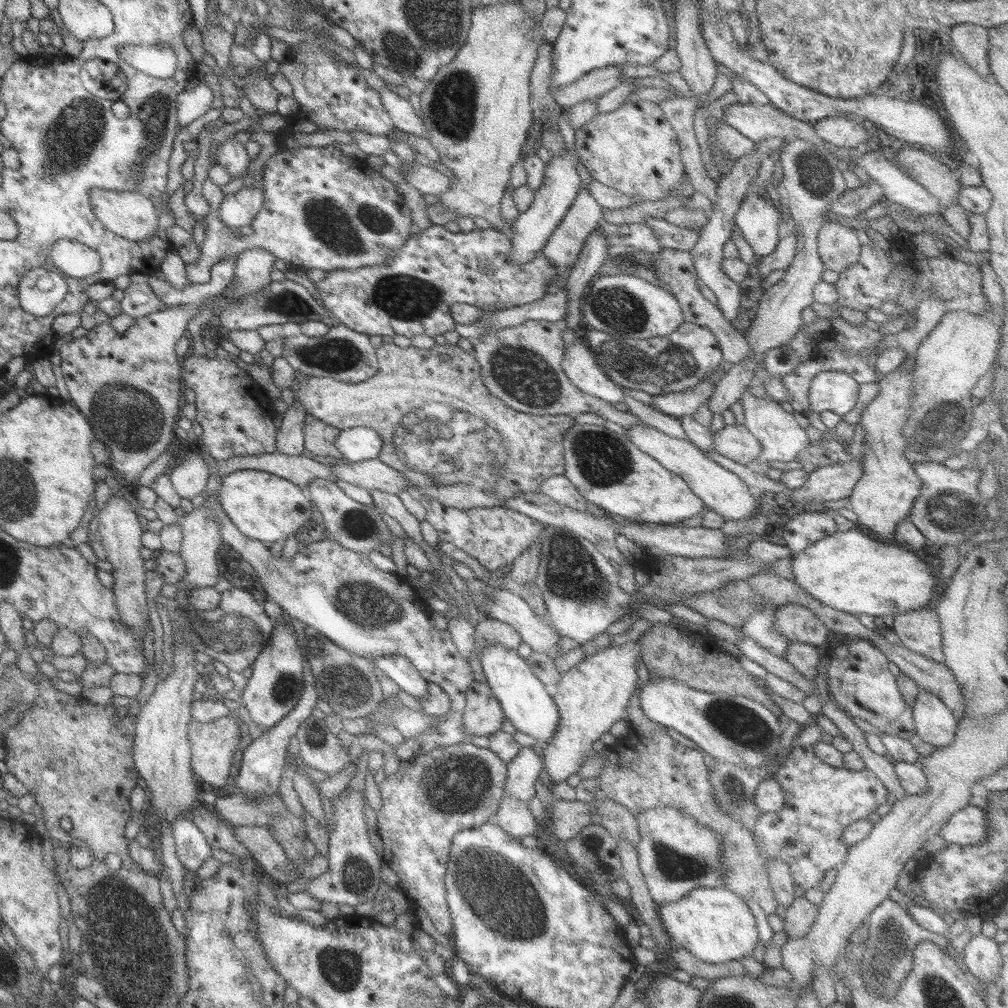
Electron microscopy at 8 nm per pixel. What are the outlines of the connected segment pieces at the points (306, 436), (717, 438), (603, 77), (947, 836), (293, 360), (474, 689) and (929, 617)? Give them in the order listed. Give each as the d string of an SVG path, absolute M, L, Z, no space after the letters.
M308 413L305 416L302 428L304 452L311 452L313 456L331 456L341 459L342 454L334 447L334 440L339 429L332 428L311 417Z
M734 424L712 432L710 449L737 464L747 465L758 455L760 446L742 425Z
M615 65L596 68L575 80L575 82L565 84L563 88L555 89L552 97L562 109L570 108L578 102L595 100L615 88L617 82L623 76L619 72L620 69L621 66Z
M966 805L957 810L939 830L938 836L948 844L971 846L987 837L987 820L983 809Z
M341 324L329 327L323 336L307 337L297 334L282 337L282 340L280 357L298 374L329 377L339 382L355 384L373 376L378 369L377 358L373 346L369 344L368 336L353 332Z
M471 681L466 688L465 700L462 712L462 728L465 728L463 742L471 740L472 736L484 740L500 730L501 722L504 721L501 707L483 681Z
M921 606L897 614L889 628L899 638L903 648L933 662L943 662L940 626L934 610Z

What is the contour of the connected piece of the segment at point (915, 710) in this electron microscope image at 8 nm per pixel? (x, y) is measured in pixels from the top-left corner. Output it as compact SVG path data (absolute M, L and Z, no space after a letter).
M920 688L911 707L914 734L920 740L935 749L953 740L958 719L934 694Z

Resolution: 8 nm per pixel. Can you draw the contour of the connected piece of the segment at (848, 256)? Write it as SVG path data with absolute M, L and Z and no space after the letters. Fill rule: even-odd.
M826 220L816 234L816 251L824 270L841 273L857 262L860 242L853 231L837 221Z

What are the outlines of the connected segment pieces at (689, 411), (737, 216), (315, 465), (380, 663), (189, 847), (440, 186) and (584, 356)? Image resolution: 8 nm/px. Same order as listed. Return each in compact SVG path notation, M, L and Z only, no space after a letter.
M720 365L716 370L712 370L703 377L701 383L689 390L683 392L663 393L663 396L650 396L650 406L675 419L681 419L683 416L692 416L693 412L707 401L715 384L712 376L715 373L725 374L727 367Z
M752 191L745 193L734 214L735 228L757 259L767 256L775 248L782 232L782 222L780 210L767 197Z
M273 452L255 456L232 456L216 464L215 469L221 478L238 470L258 470L284 478L304 490L313 479L336 480L330 472L330 465L313 461L304 454L287 456Z
M394 654L394 656L382 656L372 658L370 661L379 674L385 674L395 682L395 686L401 692L409 694L412 698L427 696L427 681L412 667L405 657Z
M185 815L179 816L171 824L171 835L175 841L176 858L182 866L189 871L196 871L201 862L211 854L211 847L193 825L192 821L187 820Z
M389 150L382 153L381 156L385 164L398 169L407 184L411 184L421 195L437 196L448 187L450 179L436 169L432 169L431 166L428 167L418 162L404 162Z
M575 340L564 349L560 367L567 380L581 392L611 405L623 401L619 385L602 371L589 347L581 340Z

